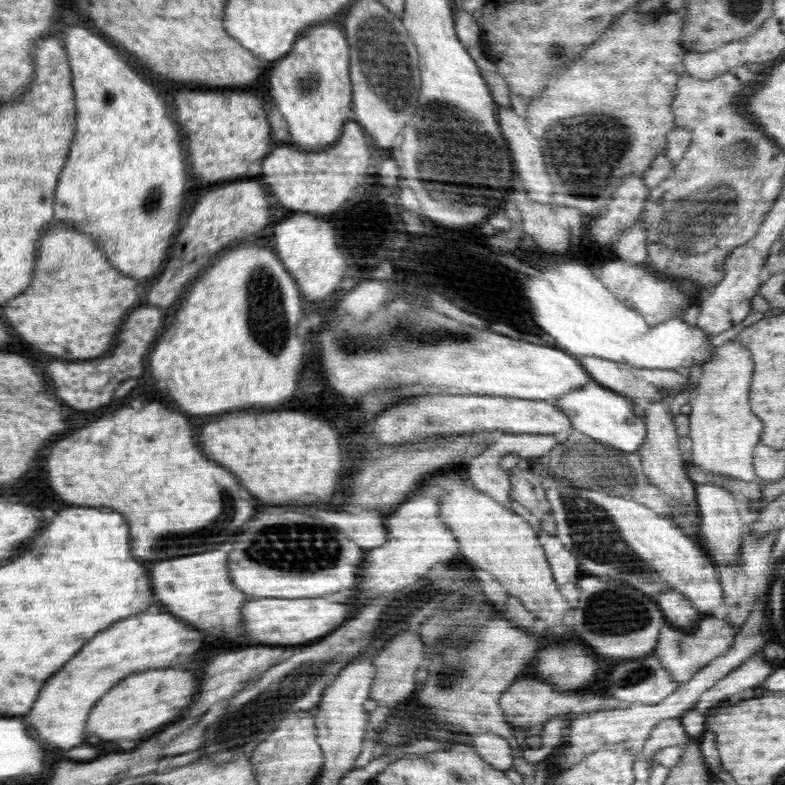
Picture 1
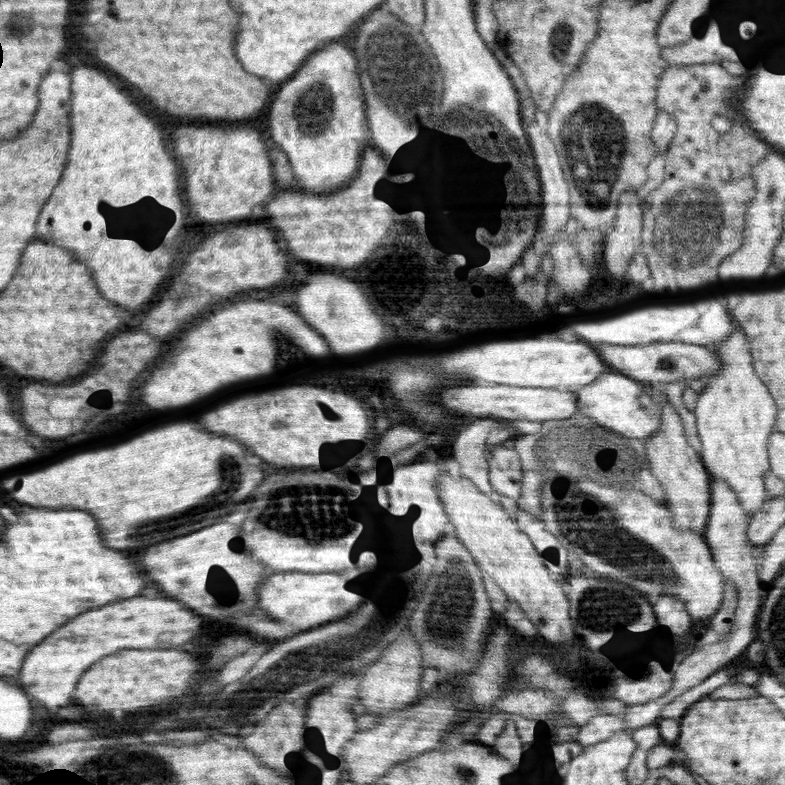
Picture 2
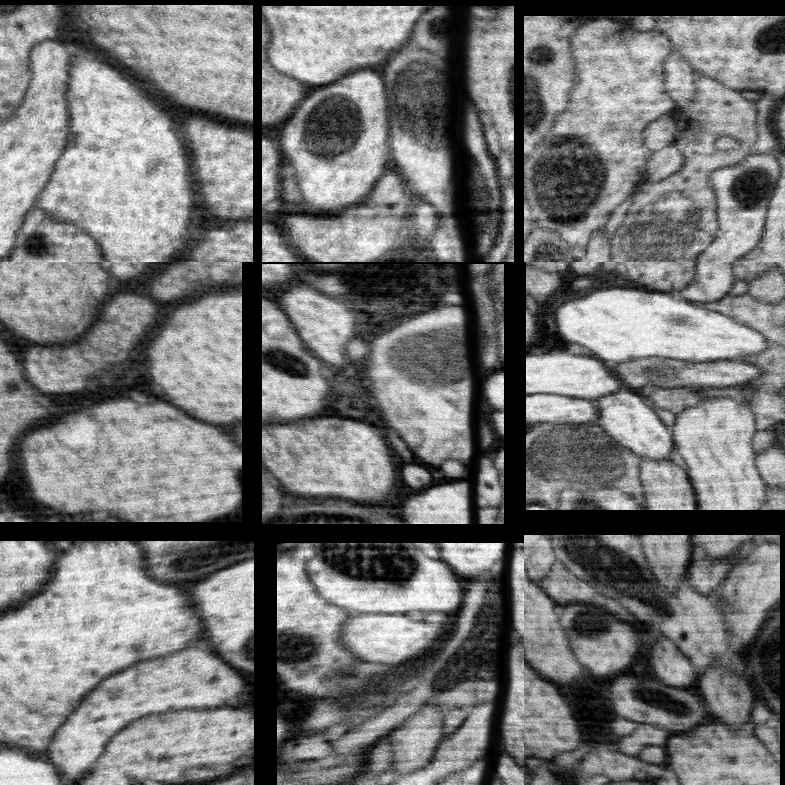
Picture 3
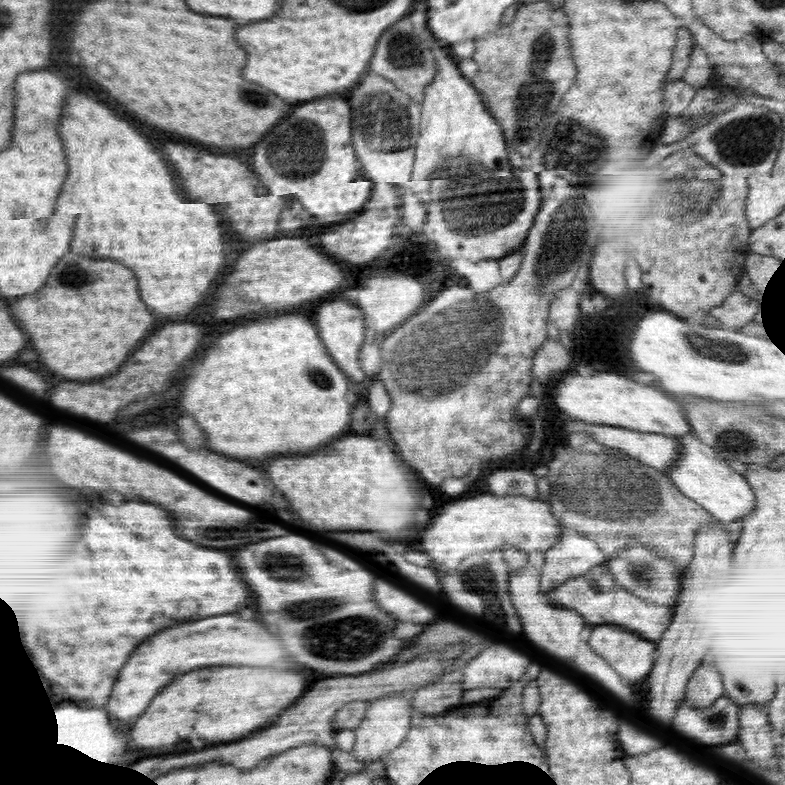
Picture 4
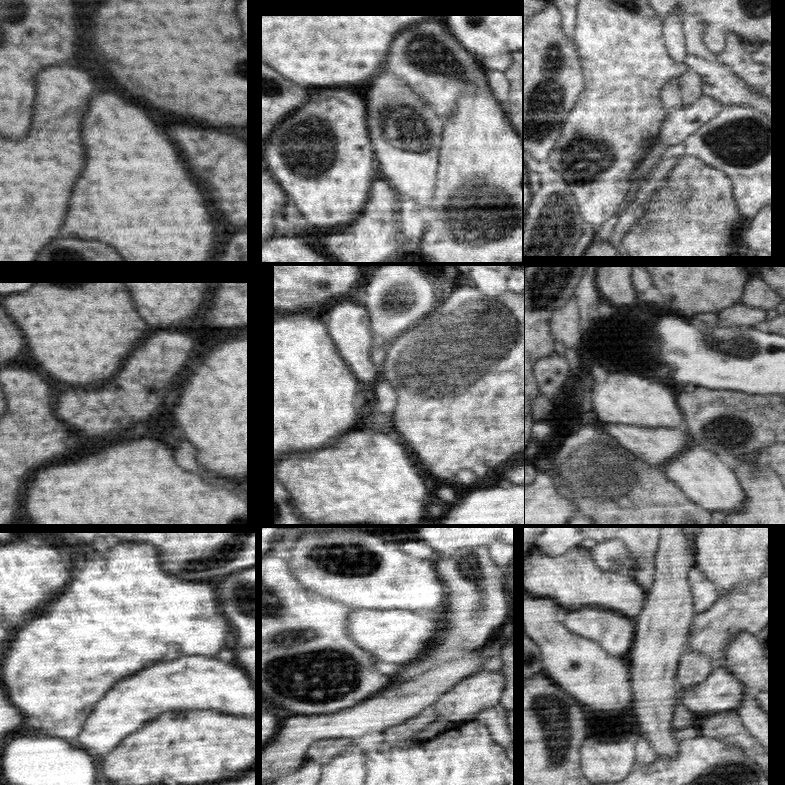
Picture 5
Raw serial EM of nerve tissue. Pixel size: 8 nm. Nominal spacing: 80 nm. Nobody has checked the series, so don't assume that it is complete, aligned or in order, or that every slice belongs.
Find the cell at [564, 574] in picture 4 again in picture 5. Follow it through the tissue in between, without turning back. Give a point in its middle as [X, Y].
[563, 534]

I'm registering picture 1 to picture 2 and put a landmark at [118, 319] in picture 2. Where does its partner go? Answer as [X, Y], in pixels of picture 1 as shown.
[138, 297]

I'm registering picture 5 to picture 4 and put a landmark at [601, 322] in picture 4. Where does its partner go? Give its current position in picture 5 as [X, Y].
[603, 321]

